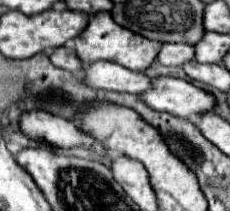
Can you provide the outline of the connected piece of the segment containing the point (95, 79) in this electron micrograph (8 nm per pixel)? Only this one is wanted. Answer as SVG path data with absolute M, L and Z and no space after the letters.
M97 61L93 65L87 65L83 75L85 83L97 89L109 89L133 95L141 95L151 89L151 79L145 73L125 69L111 61Z

